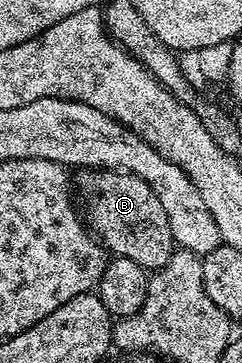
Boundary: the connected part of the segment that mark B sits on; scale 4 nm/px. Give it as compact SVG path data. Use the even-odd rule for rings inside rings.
M88 170L83 173L85 176L78 180L78 192L84 195L84 204L88 207L86 211L86 223L93 233L103 242L104 246L117 256L126 256L134 262L138 262L143 268L149 270L159 270L164 268L166 262L169 261L173 253L176 251L176 243L173 238L173 232L170 230L170 218L166 218L166 210L162 210L162 202L158 202L158 194L154 194L154 190L145 182L141 176L136 176L132 172L123 170Z

